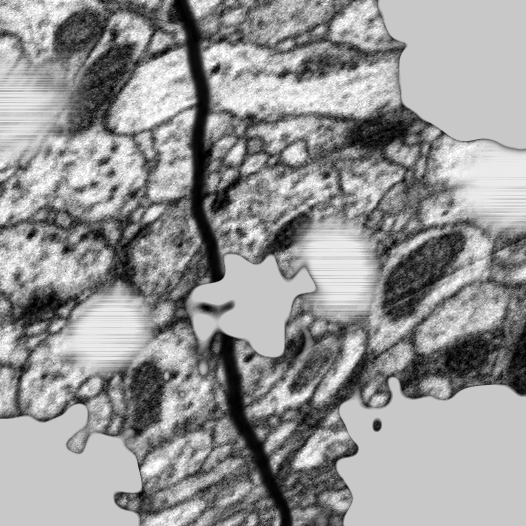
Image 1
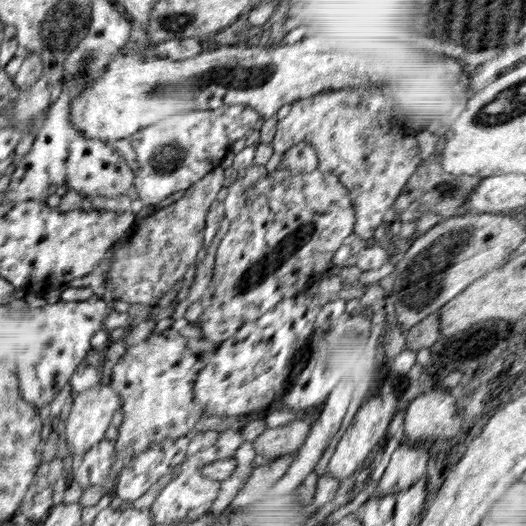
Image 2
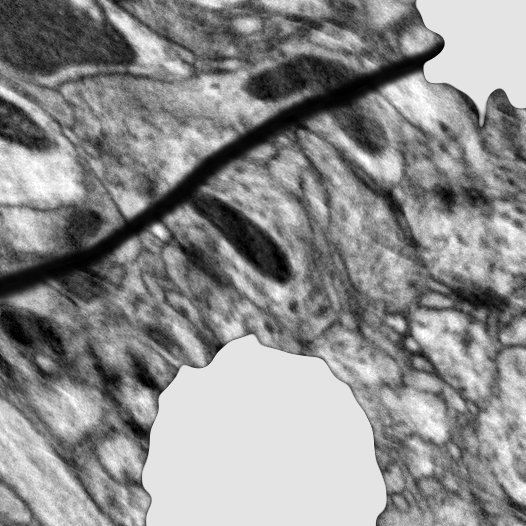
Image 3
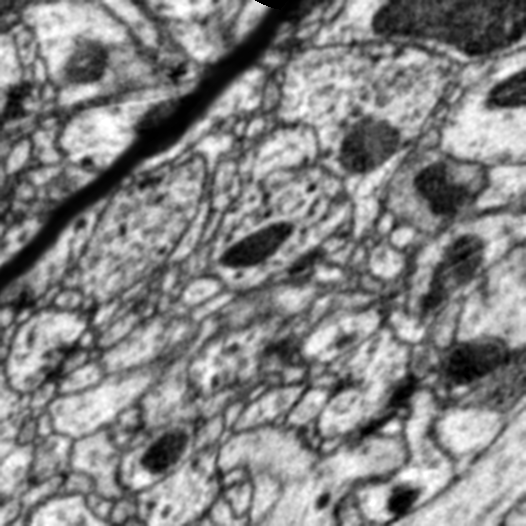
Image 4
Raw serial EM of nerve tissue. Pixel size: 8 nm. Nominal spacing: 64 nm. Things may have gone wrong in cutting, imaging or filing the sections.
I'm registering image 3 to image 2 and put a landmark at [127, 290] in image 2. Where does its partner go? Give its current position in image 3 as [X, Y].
[392, 288]

